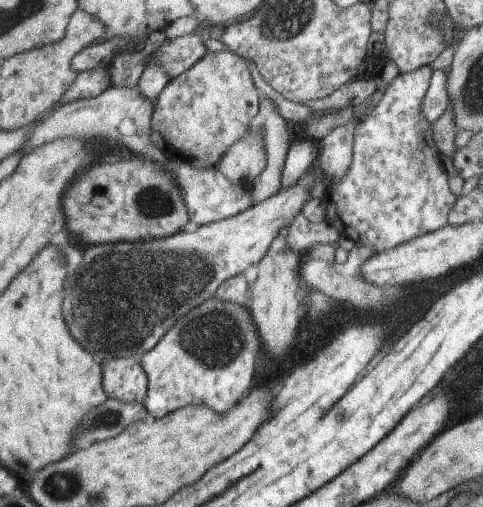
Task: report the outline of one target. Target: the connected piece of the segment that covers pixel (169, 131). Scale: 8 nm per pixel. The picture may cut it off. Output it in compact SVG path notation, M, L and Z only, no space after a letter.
M210 52L164 88L154 112L150 144L166 152L170 160L182 160L194 168L214 168L260 118L258 96L260 90L256 90L248 64L238 52Z

